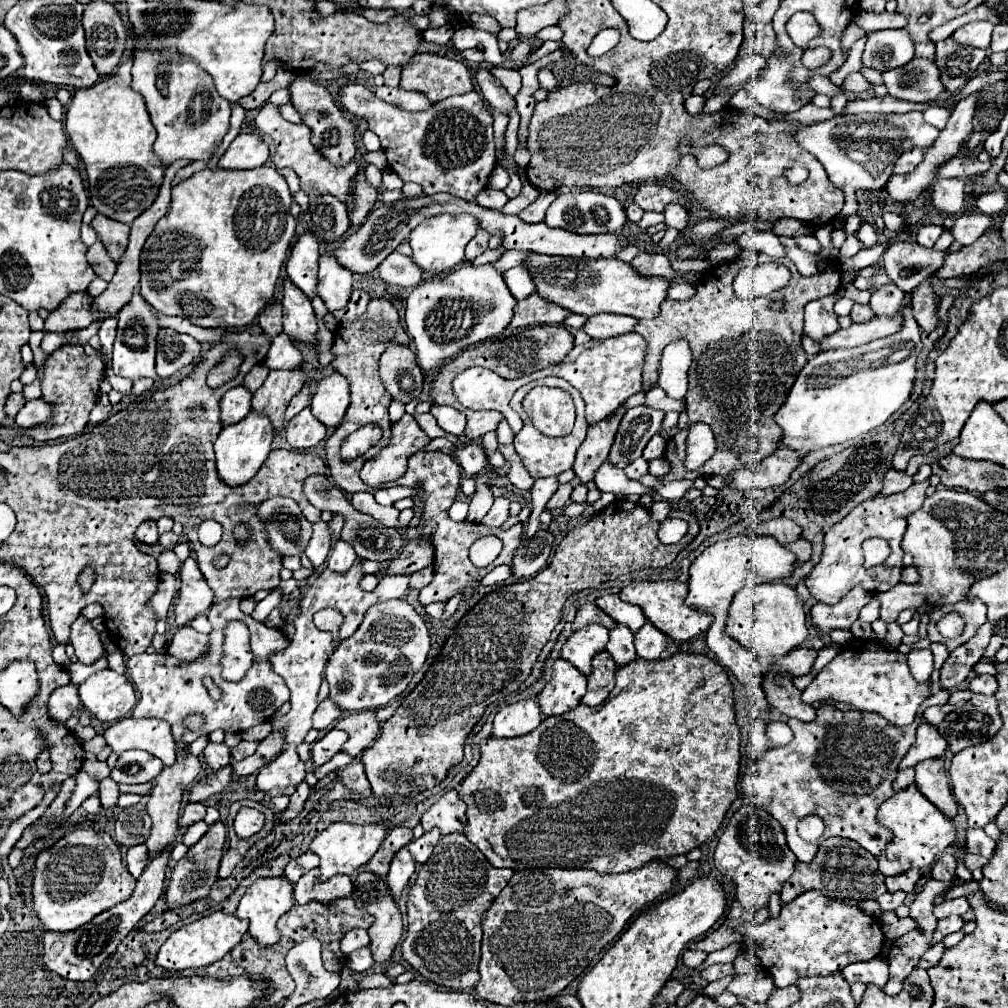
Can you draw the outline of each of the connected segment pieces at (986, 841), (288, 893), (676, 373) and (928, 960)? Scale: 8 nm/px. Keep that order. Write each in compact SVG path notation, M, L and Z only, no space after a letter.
M981 828L975 830L967 830L967 850L971 854L979 854L985 858L991 858L995 852L995 840L991 840Z
M259 878L247 888L235 916L249 920L249 934L255 938L259 948L267 948L281 938L275 924L293 904L293 884L289 880Z
M673 342L663 350L659 366L659 386L669 398L683 400L687 392L687 370L691 366L691 350L687 342Z
M935 944L933 948L929 948L929 950L925 952L925 956L921 956L917 968L925 968L925 970L927 970L927 968L935 966L935 964L941 960L941 956L943 956L943 944Z

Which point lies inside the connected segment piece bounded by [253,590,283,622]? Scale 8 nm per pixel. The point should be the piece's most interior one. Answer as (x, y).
(262, 610)

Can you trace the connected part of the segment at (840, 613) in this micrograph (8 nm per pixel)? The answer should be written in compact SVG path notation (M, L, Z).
M855 586L839 604L827 606L817 602L811 608L813 624L817 624L823 632L831 630L849 630L851 624L859 618L859 610L871 600L871 594L863 586Z

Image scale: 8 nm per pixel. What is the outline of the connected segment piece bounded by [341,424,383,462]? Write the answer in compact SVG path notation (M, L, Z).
M361 426L355 434L351 434L345 442L343 442L343 450L341 450L341 458L343 460L355 460L359 456L363 456L371 446L375 446L381 440L381 428L379 426Z

